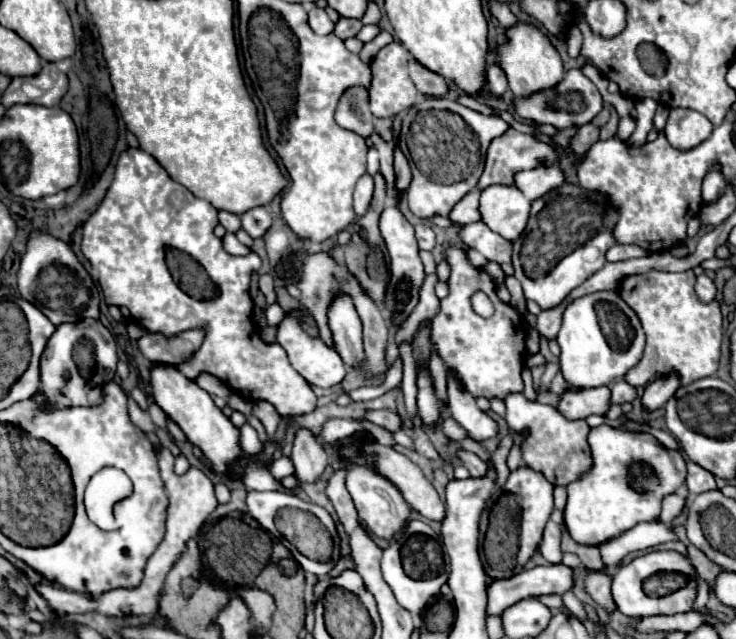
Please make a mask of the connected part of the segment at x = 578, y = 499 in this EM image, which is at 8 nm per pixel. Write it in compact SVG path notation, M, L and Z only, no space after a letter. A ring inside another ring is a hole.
M599 425L589 433L589 447L593 453L591 471L567 487L565 527L577 543L601 545L641 521L657 519L661 499L685 481L687 469L683 455L679 451L665 449L649 433ZM633 467L649 467L653 471L653 481L645 491L637 491L633 485Z

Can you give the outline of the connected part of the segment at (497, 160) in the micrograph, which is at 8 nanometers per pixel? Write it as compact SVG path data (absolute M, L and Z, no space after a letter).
M509 129L501 137L493 139L493 143L489 145L485 169L477 183L477 189L483 191L491 185L515 185L515 175L519 171L529 171L529 169L537 169L537 167L553 167L559 163L561 163L561 153L551 143L545 143L535 135L525 135L515 129Z

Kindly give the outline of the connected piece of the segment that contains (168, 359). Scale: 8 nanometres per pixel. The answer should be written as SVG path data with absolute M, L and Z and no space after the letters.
M205 327L203 329L191 329L183 331L181 335L173 335L165 339L163 335L149 335L145 333L137 345L145 359L151 363L171 363L177 365L185 361L205 339Z

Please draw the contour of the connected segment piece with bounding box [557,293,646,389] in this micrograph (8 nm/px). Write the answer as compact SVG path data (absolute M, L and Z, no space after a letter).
M597 293L583 295L579 299L573 299L563 311L563 325L557 335L557 343L561 347L559 361L561 361L561 373L563 373L565 381L569 381L569 385L573 385L575 389L599 387L599 385L611 383L613 379L621 379L621 375L625 375L625 371L629 371L633 365L637 365L645 348L646 335L641 326L639 329L635 329L633 343L629 345L629 349L625 349L625 351L613 349L607 343L607 339L601 333L601 327L597 323L597 315L595 315L595 307L593 307L597 301L599 301Z

